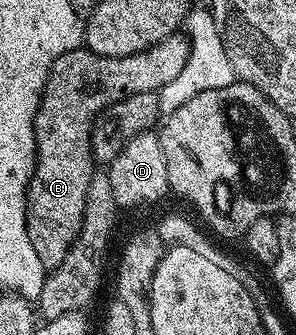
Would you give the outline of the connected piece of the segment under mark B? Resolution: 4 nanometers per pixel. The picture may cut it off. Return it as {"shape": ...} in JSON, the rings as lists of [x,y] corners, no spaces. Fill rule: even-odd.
{"shape":[[[174,34],[139,54],[127,54],[123,58],[100,56],[84,46],[55,58],[33,123],[37,164],[25,190],[27,238],[31,238],[31,246],[46,270],[58,268],[81,236],[88,186],[95,173],[91,141],[97,116],[121,99],[153,94],[167,86],[183,70],[188,57],[188,39]]]}

